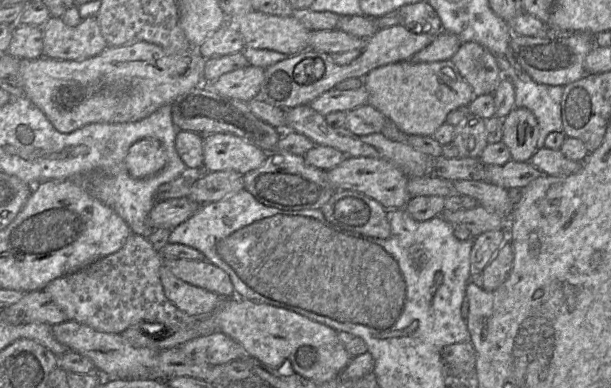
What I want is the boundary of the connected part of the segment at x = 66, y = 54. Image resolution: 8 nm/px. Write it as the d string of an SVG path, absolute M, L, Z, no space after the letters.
M95 16L77 26L67 26L61 18L50 18L42 28L44 58L80 61L108 47Z

